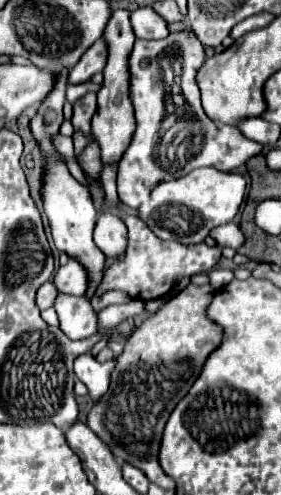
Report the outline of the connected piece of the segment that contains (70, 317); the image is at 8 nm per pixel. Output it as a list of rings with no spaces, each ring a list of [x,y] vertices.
[[[83,296],[71,298],[65,306],[55,306],[61,330],[71,340],[83,340],[97,332],[97,314]]]

